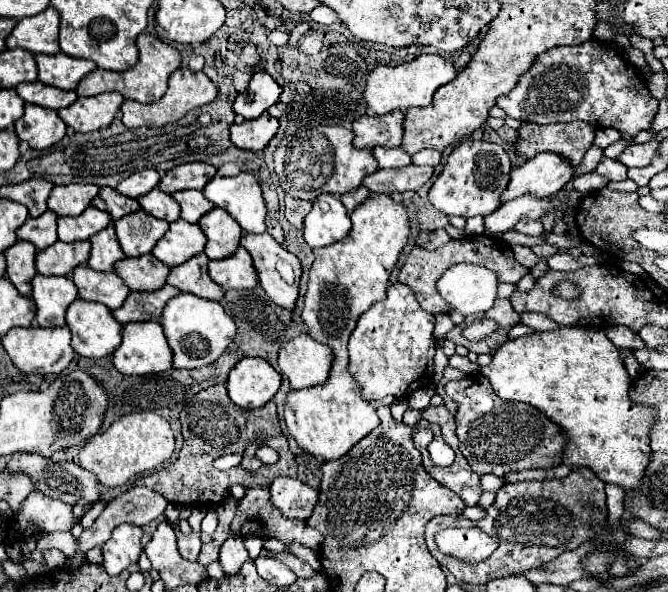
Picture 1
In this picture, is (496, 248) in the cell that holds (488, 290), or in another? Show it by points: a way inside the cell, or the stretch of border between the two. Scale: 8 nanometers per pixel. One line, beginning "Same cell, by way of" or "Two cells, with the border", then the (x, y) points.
Two cells, with the border (450, 311), (448, 304), (437, 290), (439, 278), (450, 267), (457, 265), (459, 262), (483, 265), (494, 270), (501, 282)

